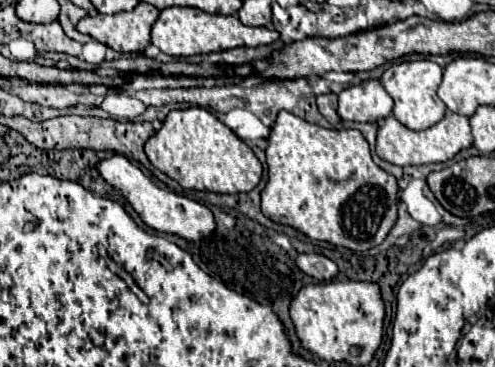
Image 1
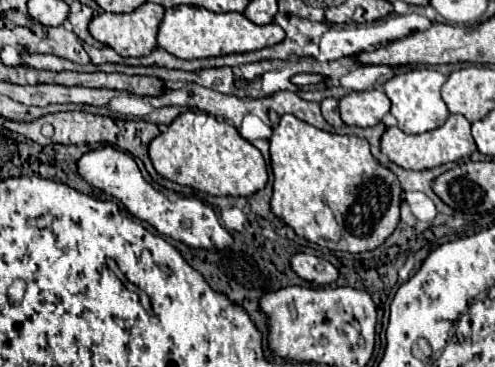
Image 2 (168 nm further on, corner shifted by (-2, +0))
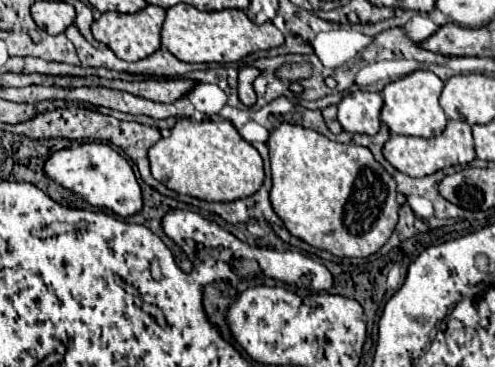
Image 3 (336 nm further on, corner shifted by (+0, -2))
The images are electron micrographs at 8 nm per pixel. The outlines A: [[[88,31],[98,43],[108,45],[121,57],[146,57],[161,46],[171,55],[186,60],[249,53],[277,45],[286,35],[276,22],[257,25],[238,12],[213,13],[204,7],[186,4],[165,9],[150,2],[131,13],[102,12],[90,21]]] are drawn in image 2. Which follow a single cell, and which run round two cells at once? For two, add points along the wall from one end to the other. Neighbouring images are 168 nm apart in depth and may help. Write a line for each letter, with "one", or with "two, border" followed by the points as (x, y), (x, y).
A: two, border (166, 9), (157, 28), (156, 42), (158, 45)

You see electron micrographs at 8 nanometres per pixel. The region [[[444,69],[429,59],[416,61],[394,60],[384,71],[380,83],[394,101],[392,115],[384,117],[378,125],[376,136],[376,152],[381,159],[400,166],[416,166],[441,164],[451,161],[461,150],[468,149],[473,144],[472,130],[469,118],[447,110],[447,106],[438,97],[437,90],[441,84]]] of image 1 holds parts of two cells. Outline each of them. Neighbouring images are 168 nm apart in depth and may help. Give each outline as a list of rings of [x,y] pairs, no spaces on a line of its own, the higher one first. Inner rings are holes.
[[[429,59],[416,61],[394,60],[384,71],[380,83],[394,101],[392,115],[405,127],[413,131],[423,131],[441,121],[447,106],[438,97],[437,90],[441,84],[444,69]]]
[[[447,110],[441,121],[429,129],[413,131],[405,127],[393,115],[382,119],[378,125],[376,136],[376,152],[381,159],[400,166],[416,166],[427,164],[441,164],[451,161],[461,150],[468,149],[473,144],[472,130],[469,118]]]

